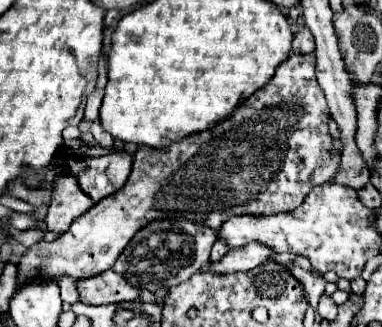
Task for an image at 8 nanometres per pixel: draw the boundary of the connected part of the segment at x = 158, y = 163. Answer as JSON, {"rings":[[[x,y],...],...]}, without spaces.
{"rings":[[[290,54],[264,88],[254,92],[232,116],[212,130],[192,134],[172,144],[172,148],[140,146],[124,188],[94,204],[56,240],[42,240],[24,252],[18,266],[18,284],[24,286],[26,282],[42,278],[58,282],[60,276],[72,276],[74,280],[98,276],[114,266],[138,230],[156,220],[184,218],[218,230],[220,222],[236,214],[280,214],[296,210],[314,186],[330,182],[340,168],[340,158],[332,158],[330,154],[334,144],[328,132],[328,106],[314,76],[314,60],[314,54]]]}

